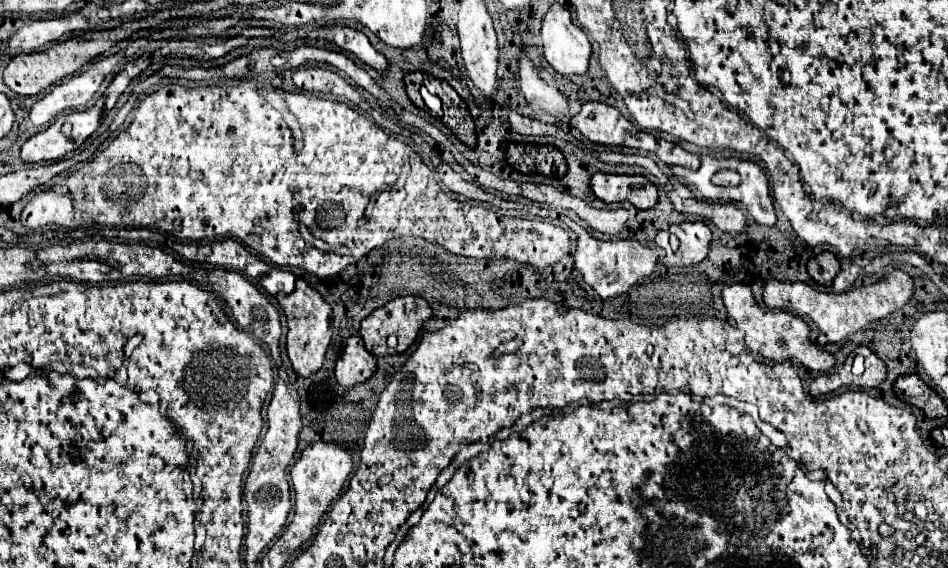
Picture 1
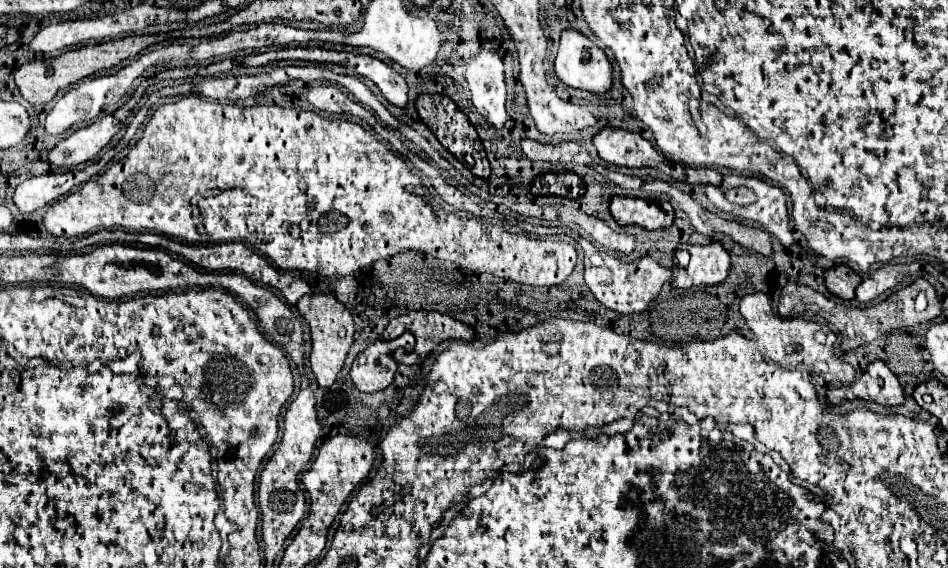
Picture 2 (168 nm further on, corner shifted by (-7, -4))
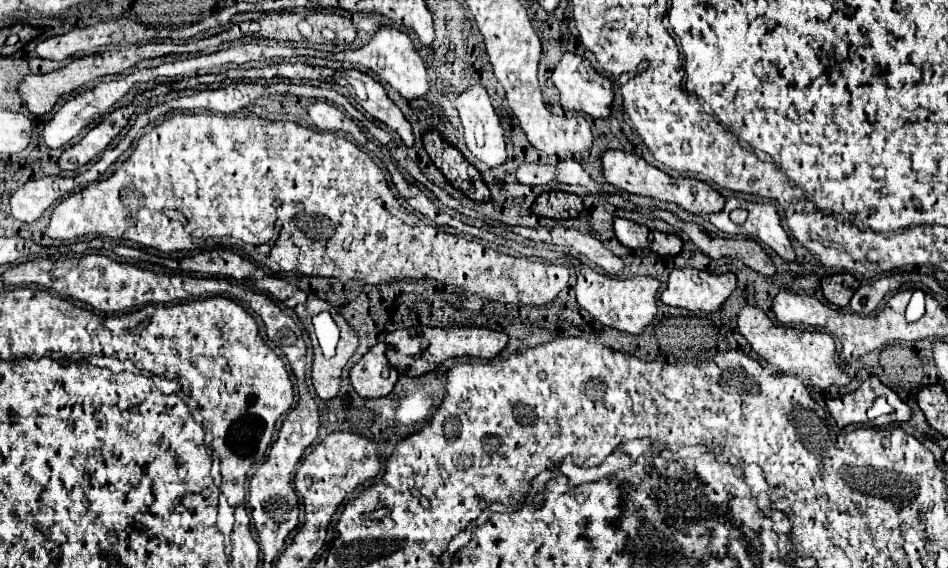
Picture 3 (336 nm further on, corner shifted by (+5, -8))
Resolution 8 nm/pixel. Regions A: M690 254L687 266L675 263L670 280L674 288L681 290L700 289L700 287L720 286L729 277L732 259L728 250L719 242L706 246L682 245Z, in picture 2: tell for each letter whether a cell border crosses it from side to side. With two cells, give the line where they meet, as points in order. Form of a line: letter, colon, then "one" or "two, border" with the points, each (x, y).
A: one

